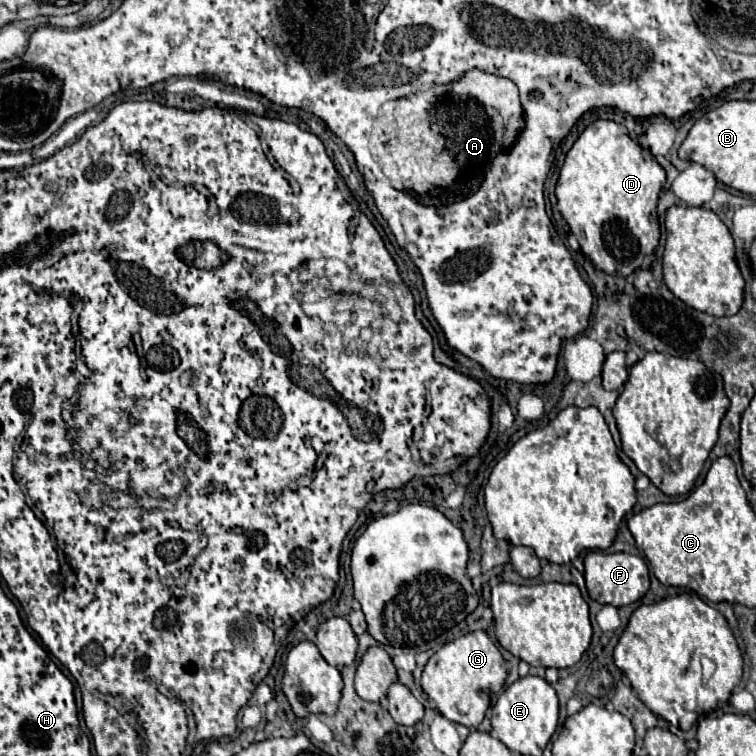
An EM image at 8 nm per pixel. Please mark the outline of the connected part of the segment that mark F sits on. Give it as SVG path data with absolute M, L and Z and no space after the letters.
M588 552L584 558L584 578L586 578L586 588L592 600L600 604L610 604L610 606L628 606L642 598L648 588L648 566L642 556L636 554L626 554L626 552Z

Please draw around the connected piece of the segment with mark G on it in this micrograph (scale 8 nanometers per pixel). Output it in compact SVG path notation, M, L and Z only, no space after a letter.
M476 630L436 650L424 666L420 686L442 716L446 716L450 722L476 728L484 720L484 714L492 702L492 694L502 690L506 676L504 658L498 646L484 630Z

